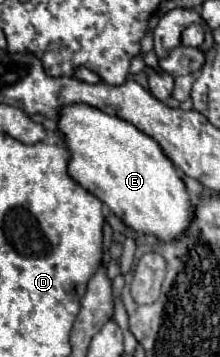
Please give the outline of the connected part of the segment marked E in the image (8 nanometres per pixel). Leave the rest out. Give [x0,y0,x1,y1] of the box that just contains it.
[58,105,192,243]

